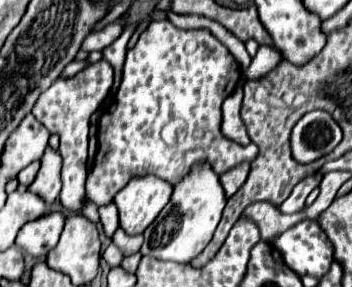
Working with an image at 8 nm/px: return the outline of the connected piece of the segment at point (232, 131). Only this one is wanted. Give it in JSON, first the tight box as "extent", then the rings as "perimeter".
{"extent":[221,88,251,146],"perimeter":[[[237,88],[225,102],[223,102],[223,124],[221,124],[221,130],[227,138],[231,138],[233,142],[241,144],[241,146],[247,146],[251,142],[245,126],[243,126],[243,120],[239,116],[239,108],[241,108],[241,98],[243,98],[243,92],[241,88]]]}

